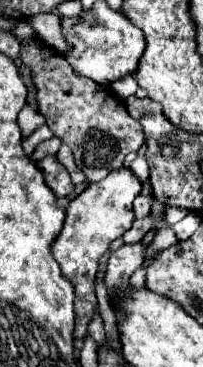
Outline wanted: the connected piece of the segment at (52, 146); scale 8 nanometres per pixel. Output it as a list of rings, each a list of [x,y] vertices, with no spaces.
[[[52,137],[52,139],[42,141],[42,143],[34,149],[34,153],[32,153],[34,161],[38,161],[38,159],[42,159],[42,157],[46,157],[46,155],[54,155],[54,153],[60,149],[60,145],[62,145],[62,139],[58,139],[58,137]]]

